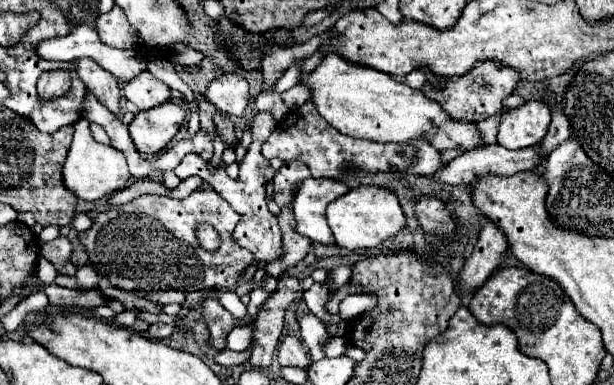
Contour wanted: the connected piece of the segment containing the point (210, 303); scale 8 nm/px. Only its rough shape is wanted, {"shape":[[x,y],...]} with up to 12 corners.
{"shape":[[217,298],[203,302],[211,348],[225,350],[227,332],[237,322]]}

